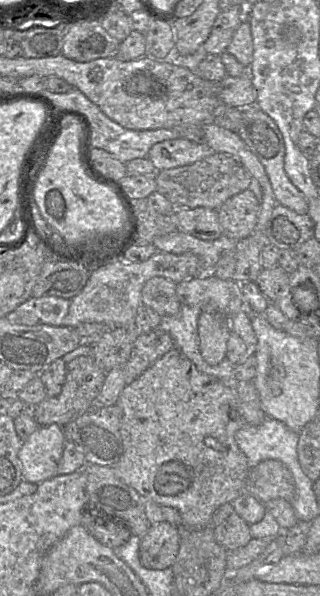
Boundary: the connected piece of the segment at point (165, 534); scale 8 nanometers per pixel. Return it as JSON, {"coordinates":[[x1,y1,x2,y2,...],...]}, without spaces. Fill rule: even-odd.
{"coordinates":[[167,521,153,524,141,537,139,559,150,569,172,567,180,547,180,527]]}

